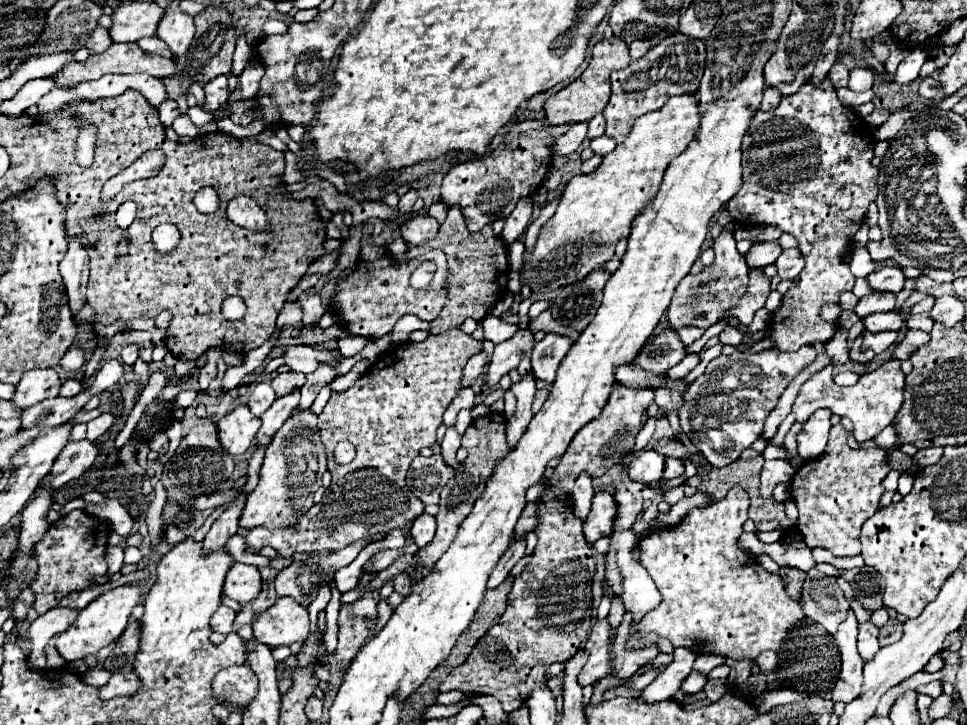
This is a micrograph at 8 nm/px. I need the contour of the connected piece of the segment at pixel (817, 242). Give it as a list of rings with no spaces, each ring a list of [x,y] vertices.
[[[826,77],[820,85],[814,85],[812,81],[806,81],[794,95],[782,97],[782,99],[780,99],[780,105],[778,105],[776,109],[772,109],[772,111],[756,111],[756,115],[754,115],[752,121],[750,121],[750,129],[748,129],[746,137],[748,137],[748,139],[768,139],[768,141],[762,143],[762,145],[752,145],[752,147],[748,147],[748,149],[742,153],[742,155],[744,155],[744,161],[742,161],[742,179],[744,179],[744,183],[742,183],[740,191],[726,203],[726,211],[730,213],[730,217],[732,217],[734,221],[748,221],[748,223],[752,223],[752,225],[774,225],[774,227],[782,229],[784,233],[794,235],[796,241],[798,241],[798,249],[800,249],[800,253],[802,253],[802,257],[804,257],[804,261],[806,261],[806,265],[804,265],[800,277],[798,277],[798,279],[792,283],[792,287],[782,295],[782,305],[780,305],[780,307],[772,313],[772,317],[770,317],[768,339],[774,341],[774,347],[776,347],[776,349],[786,351],[786,353],[788,353],[788,351],[798,351],[802,345],[814,345],[814,343],[818,343],[818,341],[820,341],[820,343],[826,343],[826,341],[830,341],[832,335],[838,331],[838,323],[828,323],[828,321],[824,321],[824,319],[820,317],[820,309],[822,309],[824,305],[828,305],[828,303],[838,303],[842,291],[852,291],[852,287],[854,287],[854,275],[850,273],[850,267],[848,267],[848,263],[844,261],[844,253],[846,253],[848,247],[850,247],[850,239],[854,239],[856,231],[862,227],[864,215],[866,215],[866,211],[868,211],[868,205],[870,205],[870,203],[876,199],[876,195],[878,195],[878,183],[876,183],[876,179],[878,179],[878,169],[870,165],[870,161],[872,161],[872,157],[874,157],[874,149],[872,149],[872,147],[874,147],[874,139],[870,137],[868,127],[858,119],[858,113],[856,113],[854,109],[844,107],[844,105],[840,103],[840,99],[838,99],[838,95],[836,95],[836,89],[834,89],[834,85],[830,83],[828,77]]]

